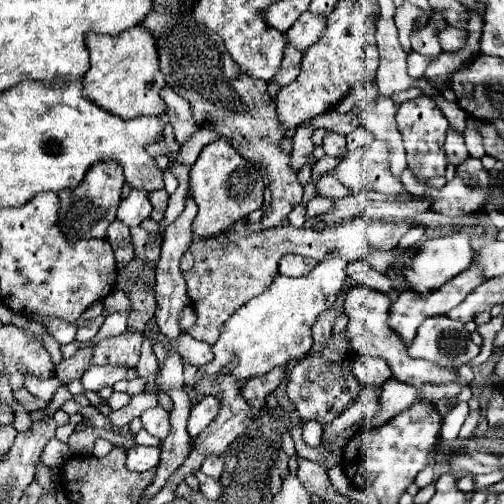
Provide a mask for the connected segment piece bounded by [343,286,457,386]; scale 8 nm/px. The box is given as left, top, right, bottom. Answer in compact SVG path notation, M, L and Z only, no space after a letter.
M353 286L353 288L345 290L343 296L345 296L343 308L345 308L347 318L349 318L345 332L347 332L347 338L351 342L351 348L357 354L369 354L369 356L383 358L391 366L393 376L401 382L407 382L407 384L421 386L425 382L445 384L445 382L457 380L455 370L447 370L447 368L441 368L437 364L427 364L425 360L413 360L407 356L407 346L403 344L403 340L399 340L399 336L395 336L395 332L391 332L391 328L387 328L387 310L391 306L391 300L387 298L387 294L373 290L373 288L367 288L367 286Z

